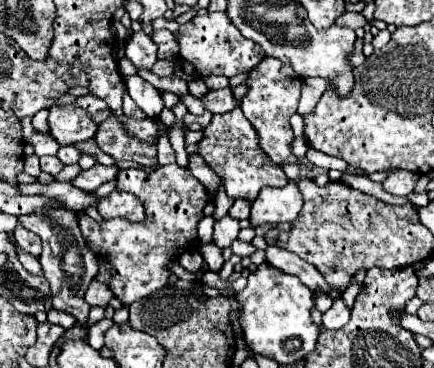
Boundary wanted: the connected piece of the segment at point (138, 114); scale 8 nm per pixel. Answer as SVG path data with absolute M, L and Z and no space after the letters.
M126 91L123 96L123 111L129 118L142 119L147 117L146 114L135 104Z

